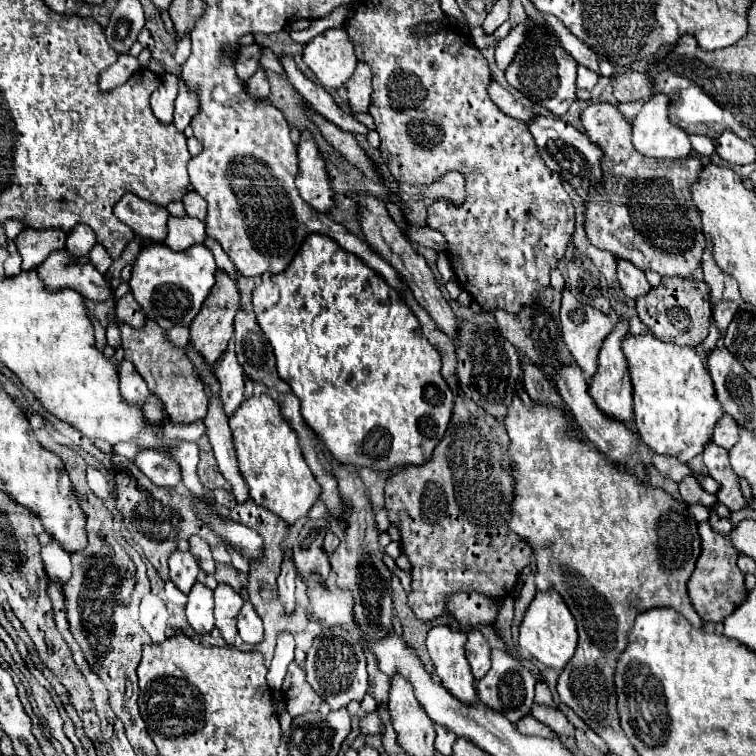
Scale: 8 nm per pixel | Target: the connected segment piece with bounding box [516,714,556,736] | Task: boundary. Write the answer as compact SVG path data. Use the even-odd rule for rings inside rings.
M532 714L524 716L524 718L516 724L516 728L518 728L518 732L522 732L522 734L532 734L532 736L556 736L556 732L554 732L550 726L538 722Z

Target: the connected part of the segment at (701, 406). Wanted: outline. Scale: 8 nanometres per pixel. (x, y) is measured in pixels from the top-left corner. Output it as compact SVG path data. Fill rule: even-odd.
M652 334L626 336L622 350L628 358L634 384L638 434L654 454L672 456L688 464L712 440L712 430L724 416L702 356L696 348L660 342Z

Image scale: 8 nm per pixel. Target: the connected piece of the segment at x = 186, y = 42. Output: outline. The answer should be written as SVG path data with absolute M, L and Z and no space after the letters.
M190 35L182 38L179 40L180 42L177 43L177 50L174 54L174 59L177 63L182 65L186 63L190 54L191 54L191 38Z

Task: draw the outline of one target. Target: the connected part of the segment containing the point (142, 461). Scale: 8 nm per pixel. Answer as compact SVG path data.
M140 450L134 464L156 484L164 488L174 488L180 482L180 466L168 456L158 456L158 452Z

